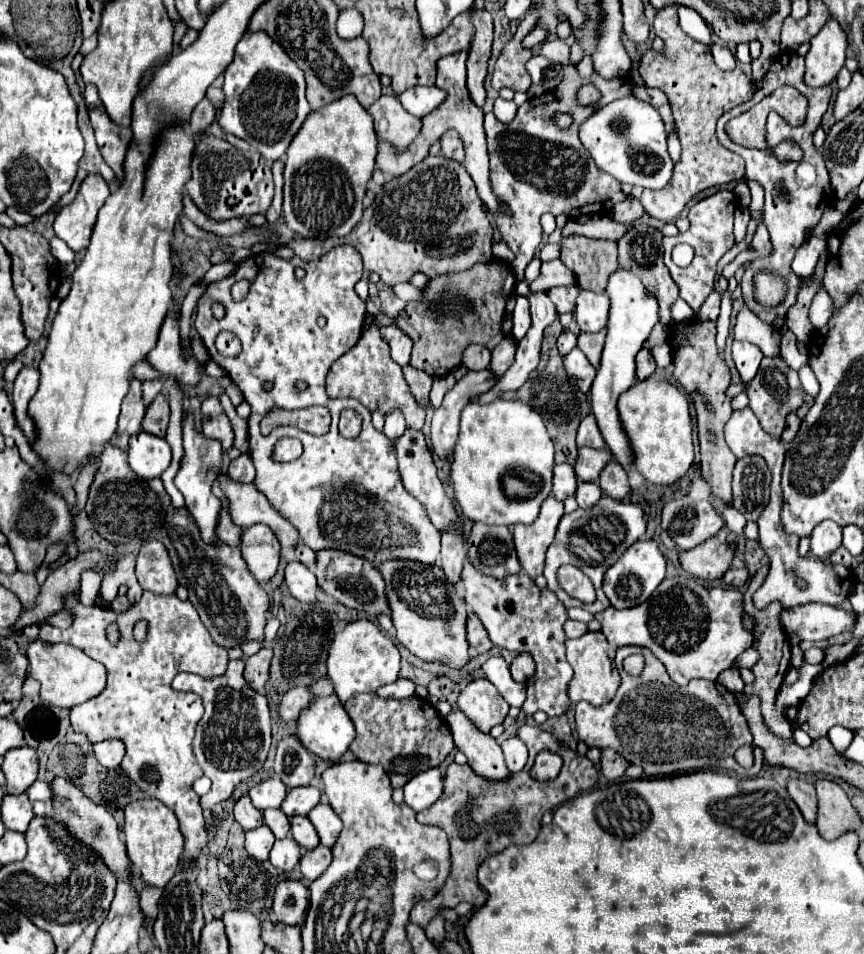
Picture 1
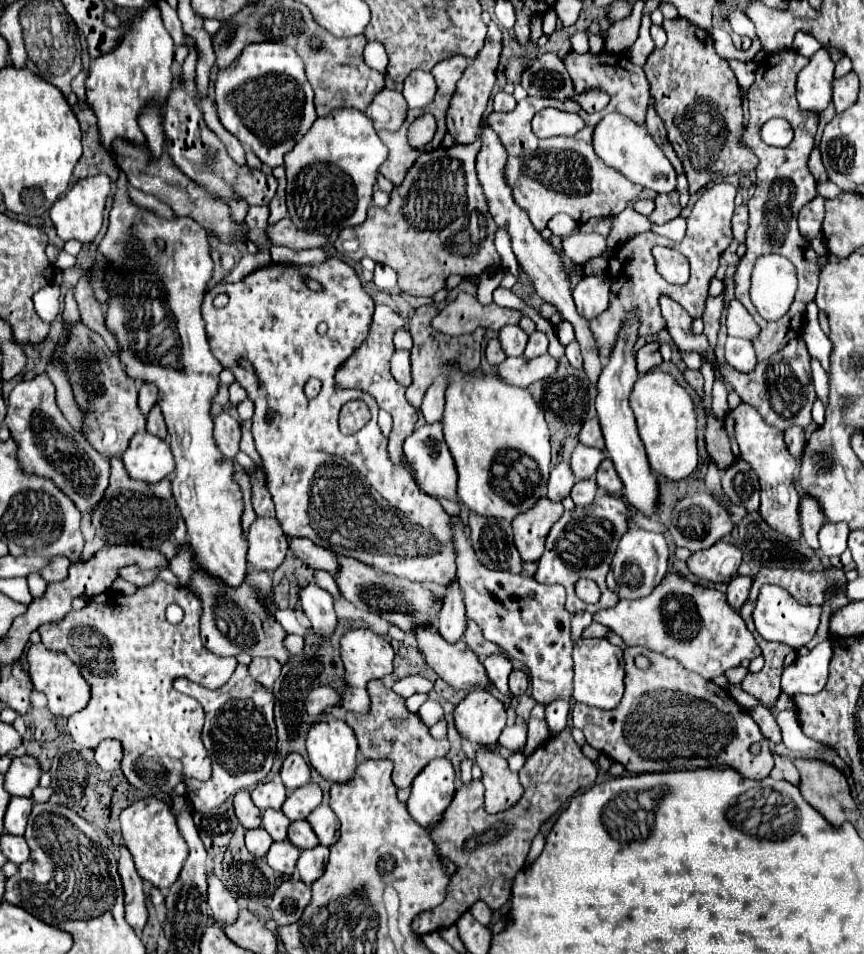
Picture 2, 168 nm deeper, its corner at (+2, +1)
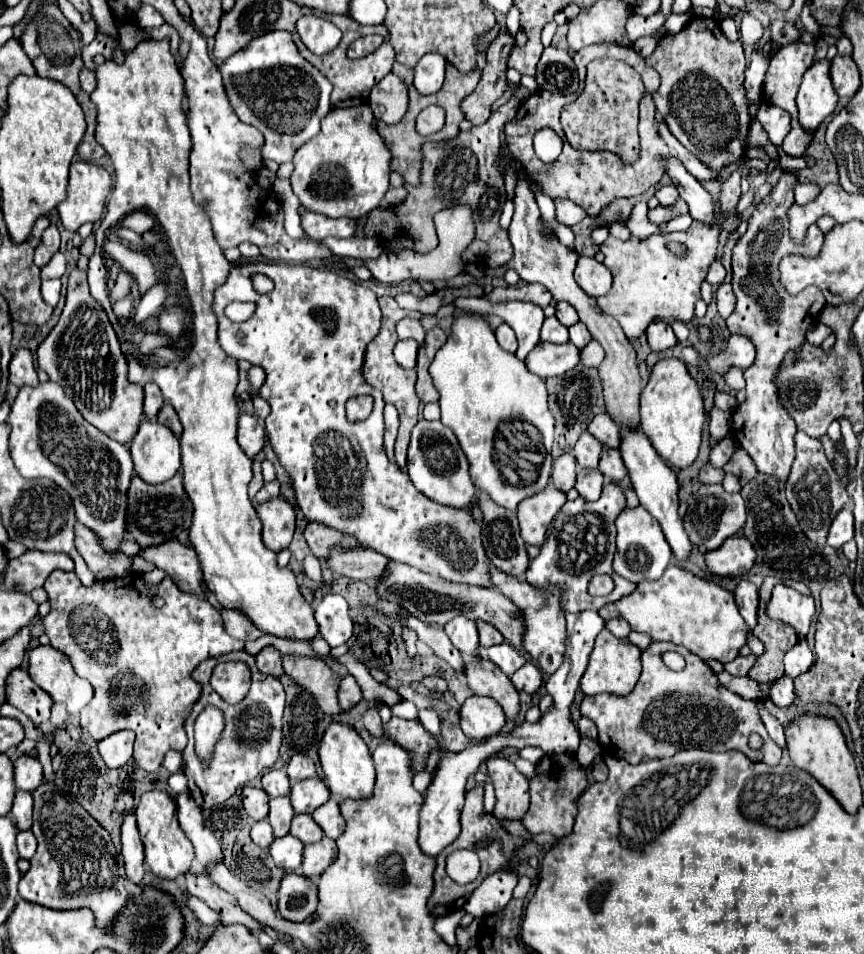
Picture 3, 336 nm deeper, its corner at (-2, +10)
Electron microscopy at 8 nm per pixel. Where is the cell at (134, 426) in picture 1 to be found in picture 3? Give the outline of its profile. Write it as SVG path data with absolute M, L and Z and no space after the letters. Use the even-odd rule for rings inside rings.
M72 270L60 322L38 346L36 354L38 366L52 382L58 382L64 388L86 422L120 444L132 442L144 416L144 390L140 384L132 384L128 380L128 362L120 350L116 332L108 322L104 308L90 296L84 272Z

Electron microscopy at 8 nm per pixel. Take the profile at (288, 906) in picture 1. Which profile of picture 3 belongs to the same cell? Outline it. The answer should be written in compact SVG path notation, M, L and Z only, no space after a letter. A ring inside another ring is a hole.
M296 872L284 874L278 890L278 912L292 922L308 920L316 910L318 888L316 884Z

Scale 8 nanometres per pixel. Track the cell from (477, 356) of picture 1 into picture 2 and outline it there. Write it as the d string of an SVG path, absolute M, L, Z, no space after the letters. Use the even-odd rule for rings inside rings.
M490 339L488 341L488 345L486 345L486 359L488 359L490 365L500 365L506 359L506 355L504 355L498 339Z

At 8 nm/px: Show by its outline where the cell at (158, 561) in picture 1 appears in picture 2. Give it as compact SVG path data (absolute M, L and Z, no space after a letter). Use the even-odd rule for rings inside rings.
M130 565L130 567L122 567L122 569L118 571L118 577L120 577L120 579L124 579L124 581L130 581L130 583L134 583L136 587L150 585L150 583L156 579L156 575L158 575L158 569L142 571L142 569L134 567L134 565Z

